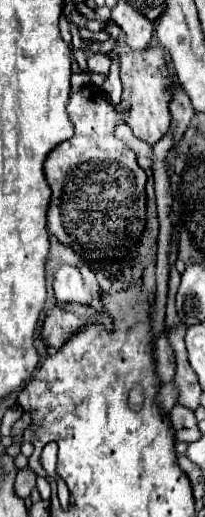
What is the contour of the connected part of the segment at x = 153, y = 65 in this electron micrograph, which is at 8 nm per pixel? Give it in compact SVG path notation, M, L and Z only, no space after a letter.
M108 24L104 28L112 38L118 40L118 44L114 46L112 54L120 56L120 80L124 86L124 94L122 100L130 104L130 112L128 112L128 126L132 128L134 136L138 136L140 140L154 144L158 142L170 128L170 112L168 112L168 102L170 102L170 84L172 84L172 74L170 74L170 66L164 58L164 50L162 48L150 48L144 50L144 54L134 54L132 50L126 50L126 42L122 42L122 30L118 30L118 26Z

